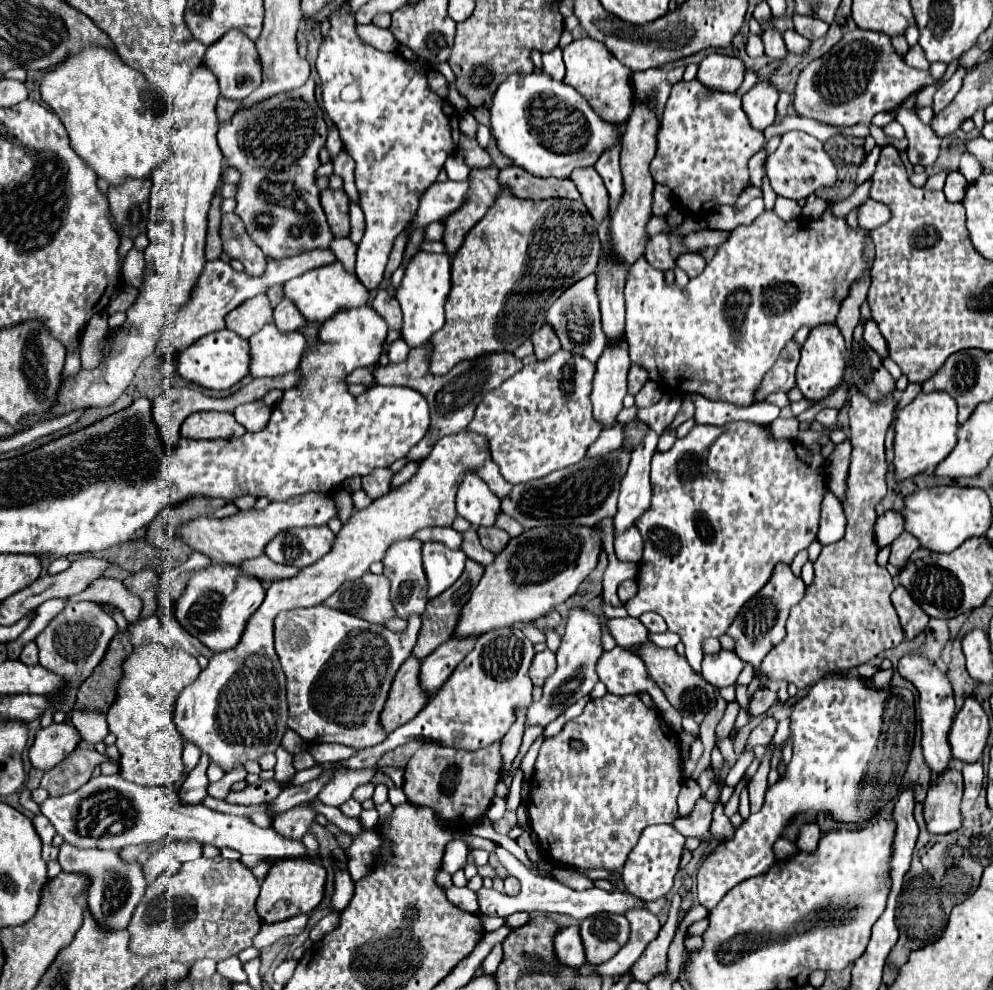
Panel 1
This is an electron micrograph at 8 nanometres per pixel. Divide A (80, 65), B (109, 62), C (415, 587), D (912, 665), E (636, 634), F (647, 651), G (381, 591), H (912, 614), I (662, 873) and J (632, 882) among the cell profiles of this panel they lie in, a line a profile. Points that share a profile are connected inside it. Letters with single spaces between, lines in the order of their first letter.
A B
C
D
E
F
G
H
I J

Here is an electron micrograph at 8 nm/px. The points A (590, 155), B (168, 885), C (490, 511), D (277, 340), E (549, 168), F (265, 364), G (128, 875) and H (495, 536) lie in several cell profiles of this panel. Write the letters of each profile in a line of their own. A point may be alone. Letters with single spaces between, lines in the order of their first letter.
A E
B
C
D F
G
H

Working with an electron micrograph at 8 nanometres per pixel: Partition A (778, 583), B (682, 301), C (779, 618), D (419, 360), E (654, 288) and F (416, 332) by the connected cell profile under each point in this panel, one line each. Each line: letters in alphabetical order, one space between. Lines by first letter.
A C
B E
D
F

